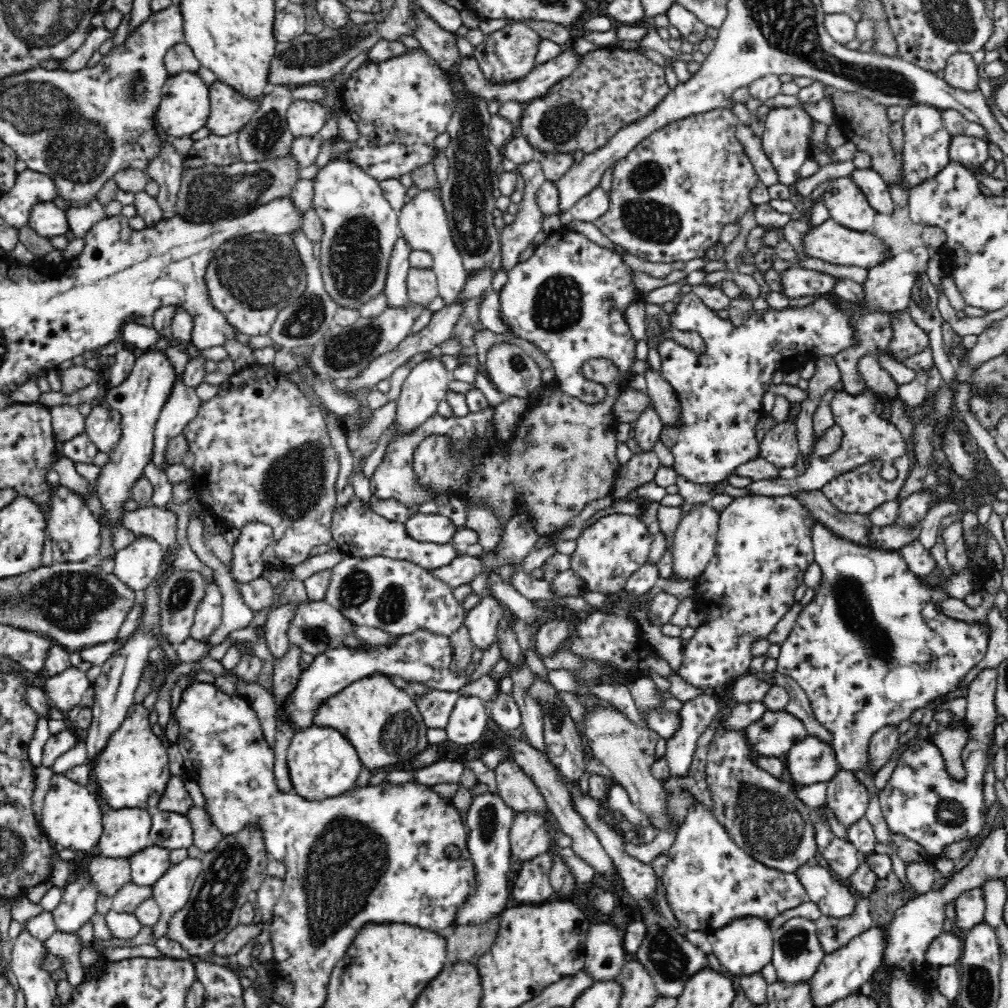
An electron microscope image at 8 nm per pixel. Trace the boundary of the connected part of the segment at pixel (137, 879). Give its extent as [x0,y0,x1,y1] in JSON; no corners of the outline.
[128,844,172,886]

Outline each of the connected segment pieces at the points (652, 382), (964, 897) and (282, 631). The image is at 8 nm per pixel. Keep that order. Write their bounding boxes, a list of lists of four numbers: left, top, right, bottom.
[[643,361,680,424],[952,888,986,930],[265,600,299,658]]

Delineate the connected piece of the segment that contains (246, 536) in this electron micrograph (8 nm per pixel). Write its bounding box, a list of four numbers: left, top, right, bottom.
[227,522,272,584]

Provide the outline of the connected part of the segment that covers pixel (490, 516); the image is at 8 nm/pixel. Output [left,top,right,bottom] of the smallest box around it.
[467,502,504,552]

